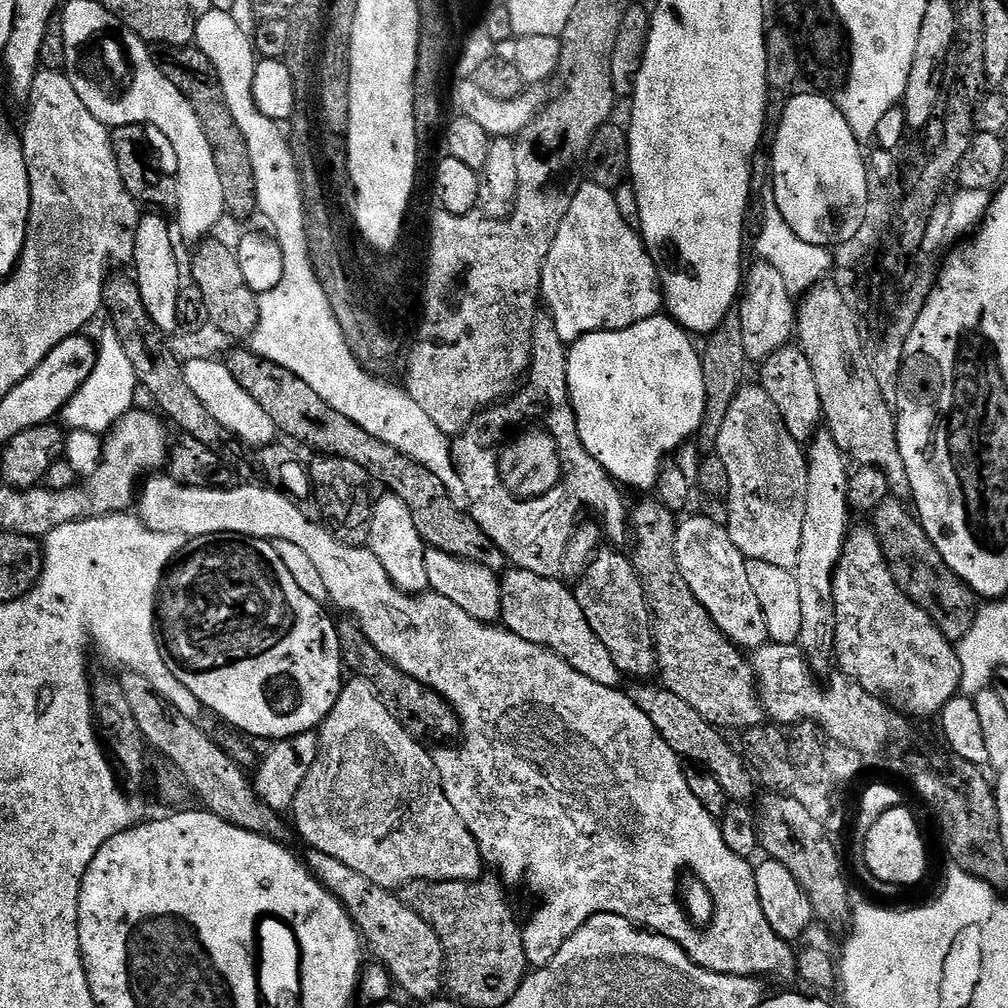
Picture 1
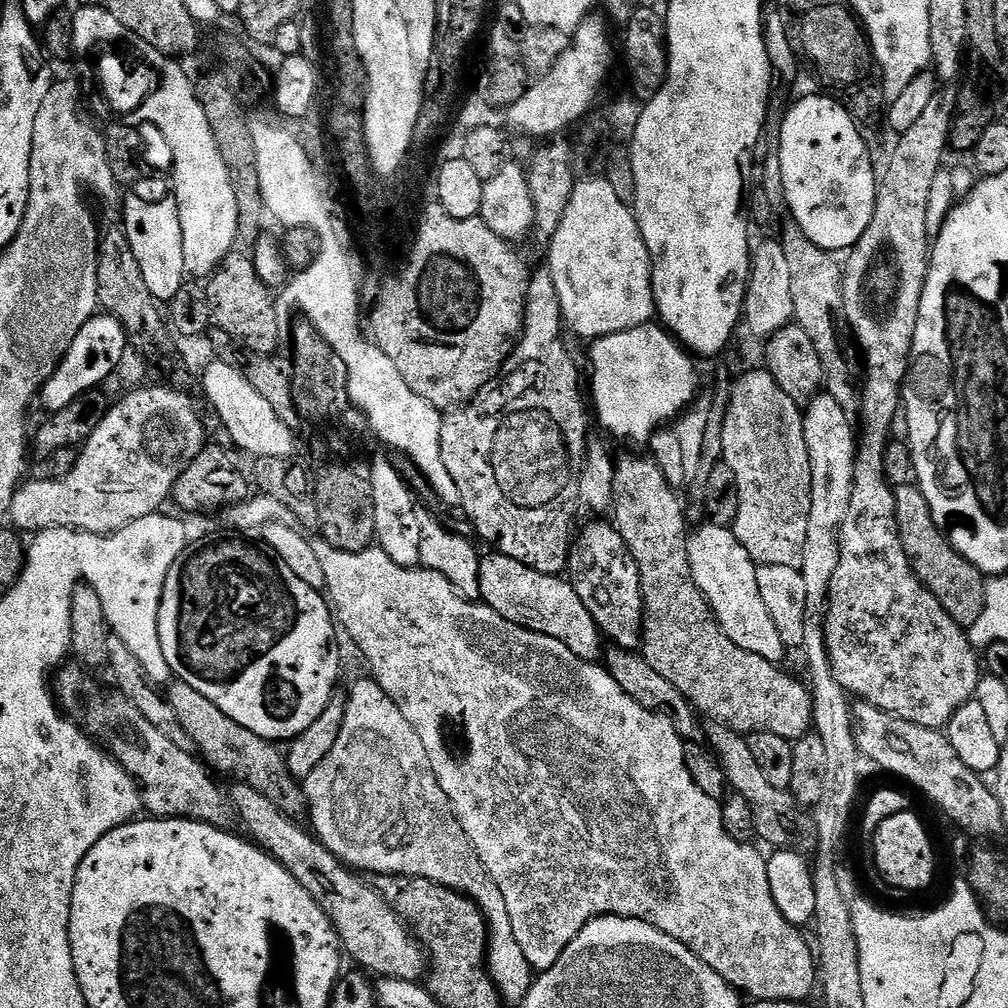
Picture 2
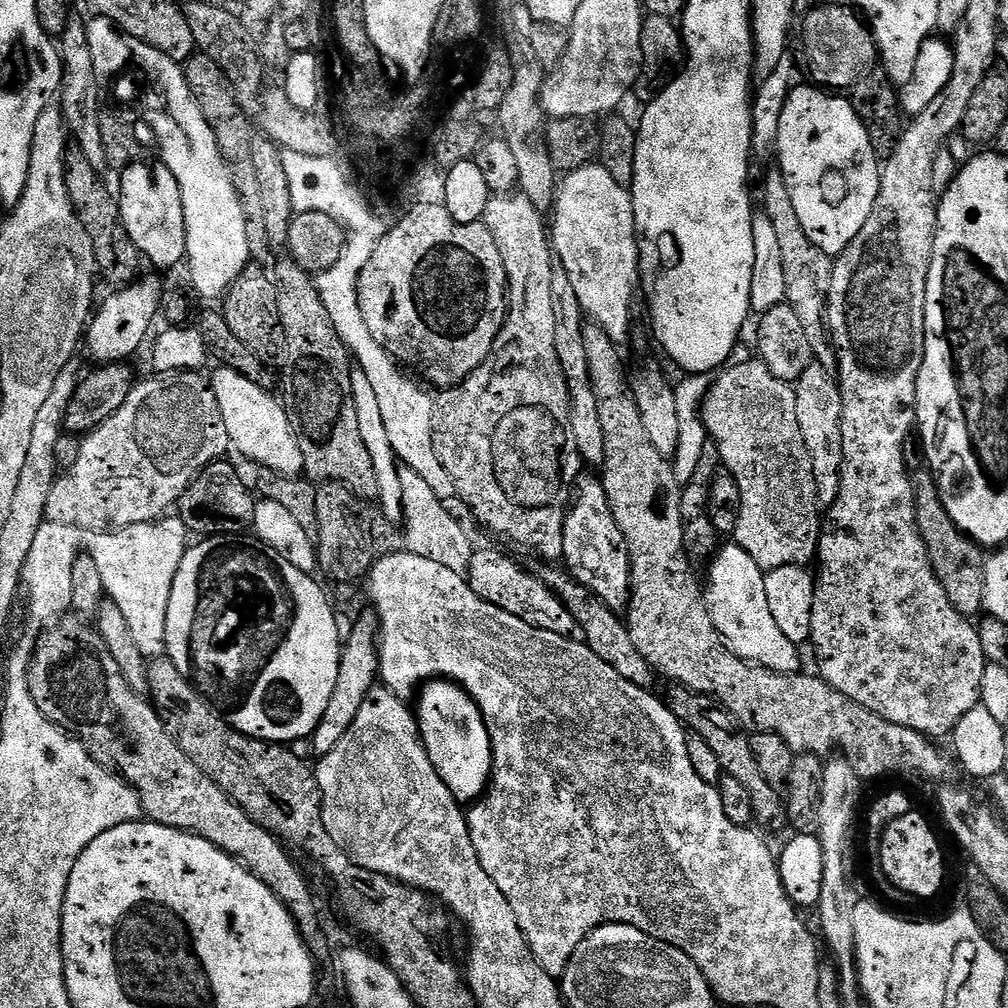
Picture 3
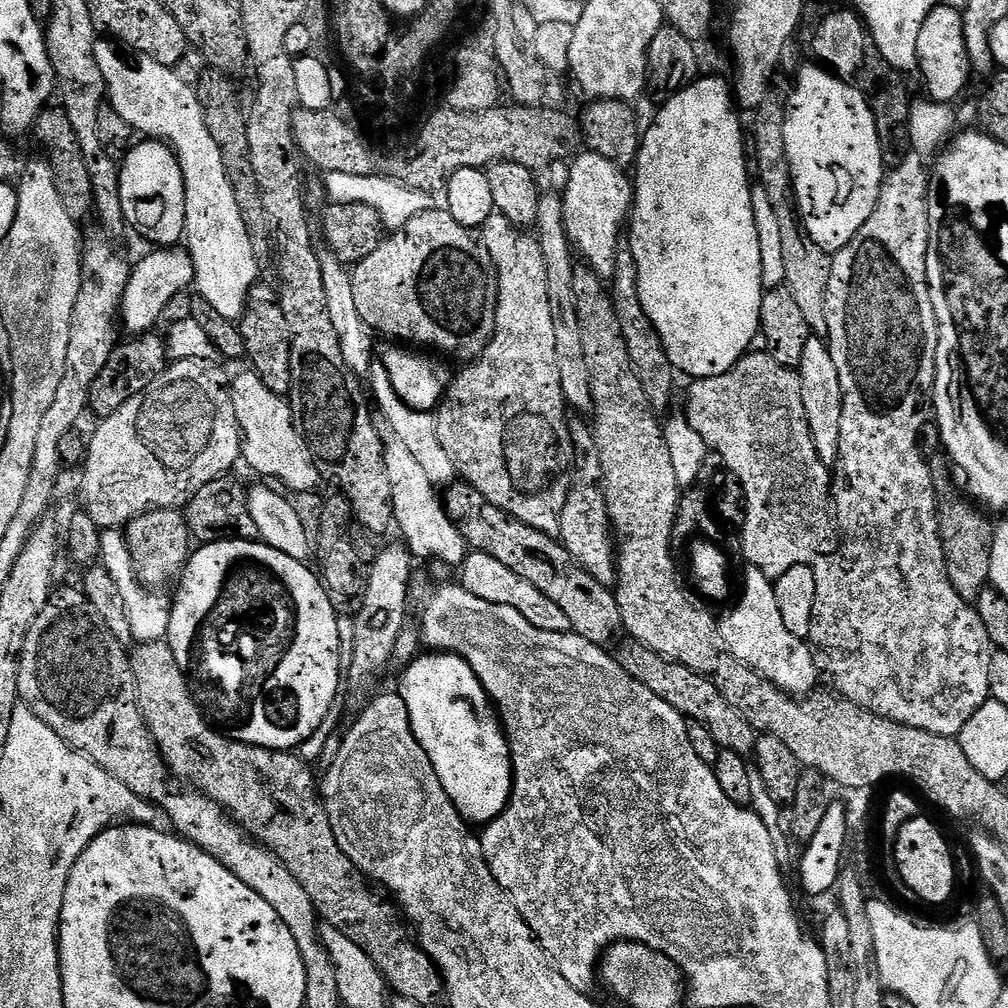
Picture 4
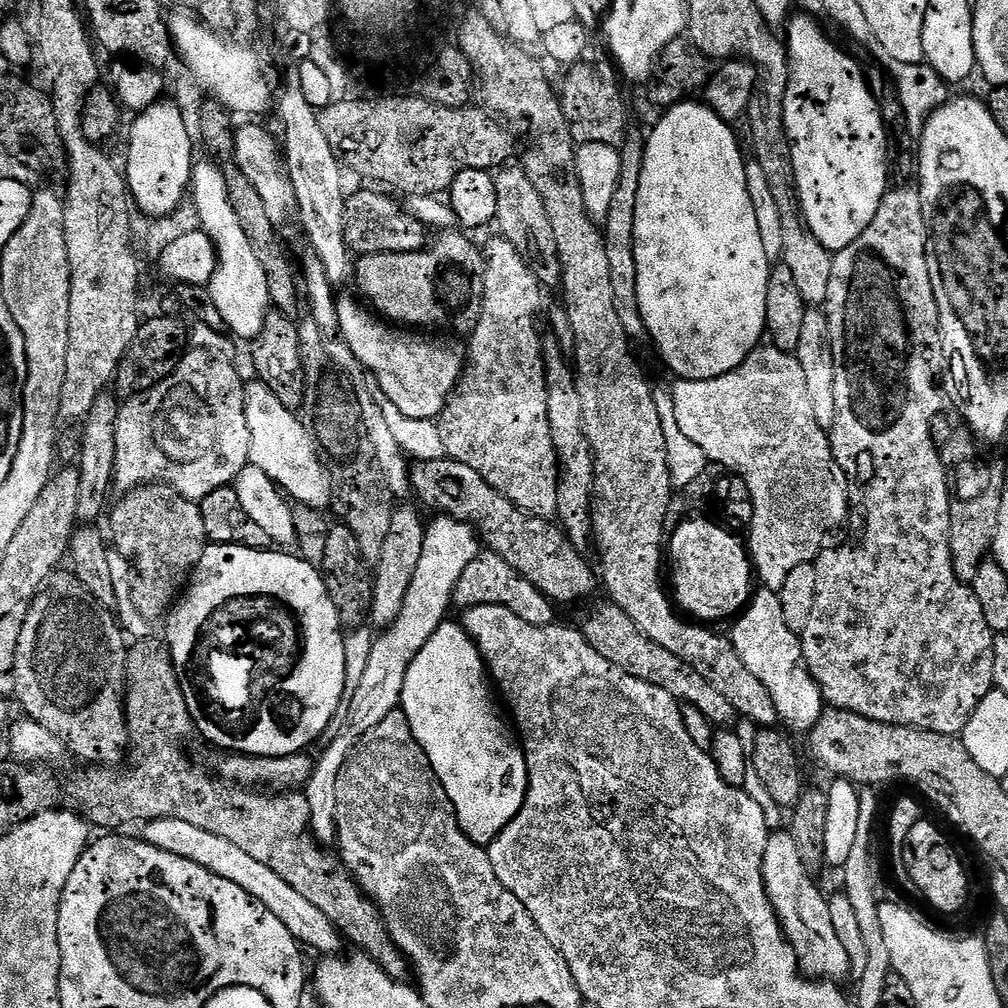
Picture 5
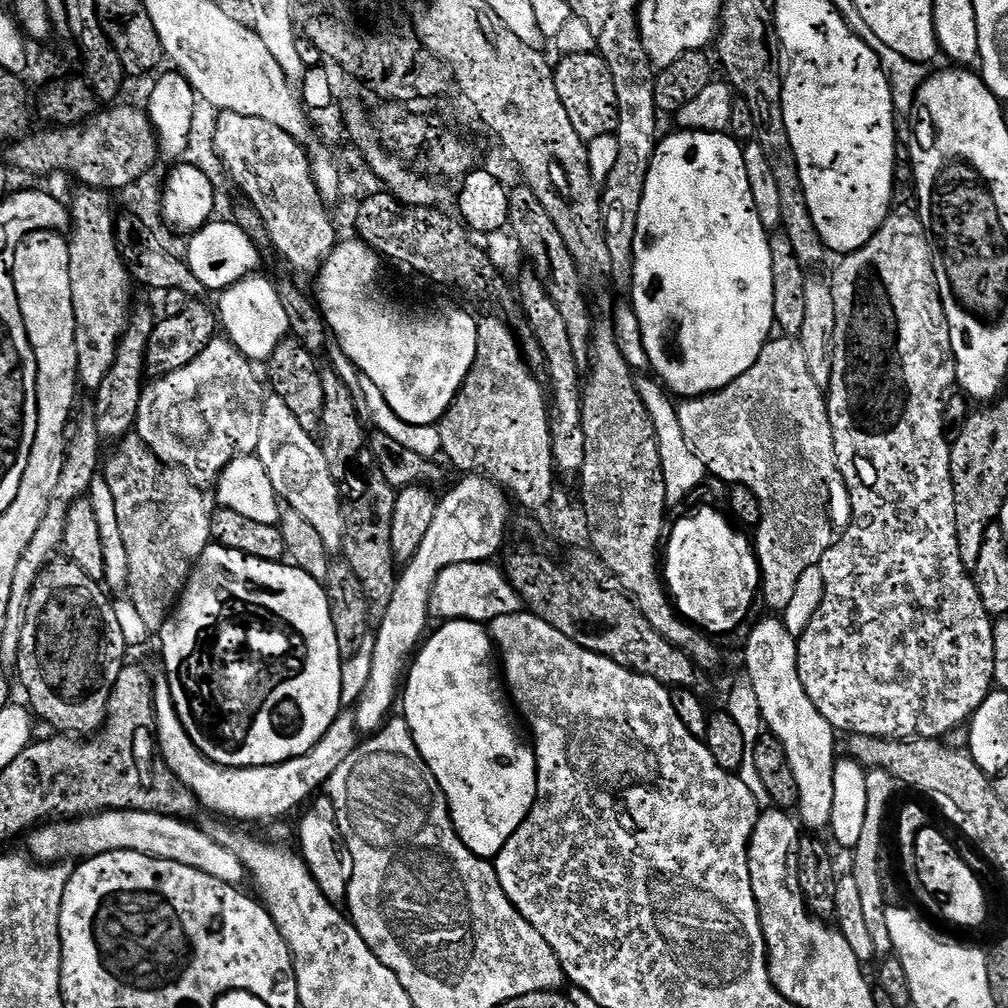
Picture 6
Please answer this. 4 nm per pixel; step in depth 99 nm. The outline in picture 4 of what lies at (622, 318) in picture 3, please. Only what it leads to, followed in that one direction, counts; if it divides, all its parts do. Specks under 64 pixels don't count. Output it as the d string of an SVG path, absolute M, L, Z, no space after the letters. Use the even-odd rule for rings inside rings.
M581 151L571 161L568 185L562 189L565 232L575 255L601 278L611 278L616 269L616 249L621 247L620 231L625 231L634 203L634 184L629 173L602 154Z

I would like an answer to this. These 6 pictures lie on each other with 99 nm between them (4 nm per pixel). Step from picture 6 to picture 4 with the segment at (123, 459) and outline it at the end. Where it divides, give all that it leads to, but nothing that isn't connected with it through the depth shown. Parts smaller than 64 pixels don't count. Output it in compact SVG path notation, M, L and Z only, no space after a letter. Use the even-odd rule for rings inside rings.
M154 508L135 516L126 526L128 549L136 577L145 586L164 586L167 580L175 581L183 573L184 565L194 548L194 537L188 531L188 522L183 511L174 508Z

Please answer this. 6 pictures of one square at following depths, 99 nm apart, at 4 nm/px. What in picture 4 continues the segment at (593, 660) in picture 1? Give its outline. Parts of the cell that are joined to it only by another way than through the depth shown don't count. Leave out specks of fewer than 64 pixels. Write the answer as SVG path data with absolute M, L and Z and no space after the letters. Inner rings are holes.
M469 551L464 558L464 563L459 565L458 572L460 572L458 582L467 592L474 594L474 598L482 598L482 602L490 602L498 606L510 606L518 610L518 614L522 614L522 618L526 618L530 626L543 632L572 631L570 618L566 618L566 613L555 602L550 602L550 598L546 598L542 590L530 586L526 578L518 578L514 570L509 570L506 566L502 566L502 562L490 558L490 554Z

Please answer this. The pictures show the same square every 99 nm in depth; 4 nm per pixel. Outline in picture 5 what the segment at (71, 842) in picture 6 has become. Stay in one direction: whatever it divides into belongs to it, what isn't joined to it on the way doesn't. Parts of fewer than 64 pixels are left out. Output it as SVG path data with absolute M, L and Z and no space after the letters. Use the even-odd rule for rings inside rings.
M174 818L149 820L143 828L142 838L147 844L158 846L170 854L178 854L178 858L198 862L198 866L210 870L210 874L218 874L218 878L226 878L226 882L242 886L242 890L266 906L266 910L270 910L270 914L274 914L274 918L278 918L278 922L282 922L282 926L286 926L286 930L290 930L292 937L305 949L313 948L316 952L324 952L320 954L336 954L341 951L342 937L330 918L326 918L318 906L306 902L306 898L302 898L294 886L282 882L282 878L278 878L270 866L262 866L262 862L257 862L251 854L245 854L241 848L234 846L234 842L226 842L226 838L210 834L210 830L198 830L198 826L190 826L190 822L178 822Z

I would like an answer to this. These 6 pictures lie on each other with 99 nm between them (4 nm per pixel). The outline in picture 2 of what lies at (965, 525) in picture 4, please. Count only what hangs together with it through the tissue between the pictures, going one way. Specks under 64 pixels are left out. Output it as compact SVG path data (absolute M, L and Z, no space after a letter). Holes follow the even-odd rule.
M915 483L895 488L894 502L898 534L914 574L932 592L942 610L946 610L957 626L965 630L972 628L974 622L978 622L978 614L982 614L984 609L984 573L952 549L948 539L938 530L924 495Z

